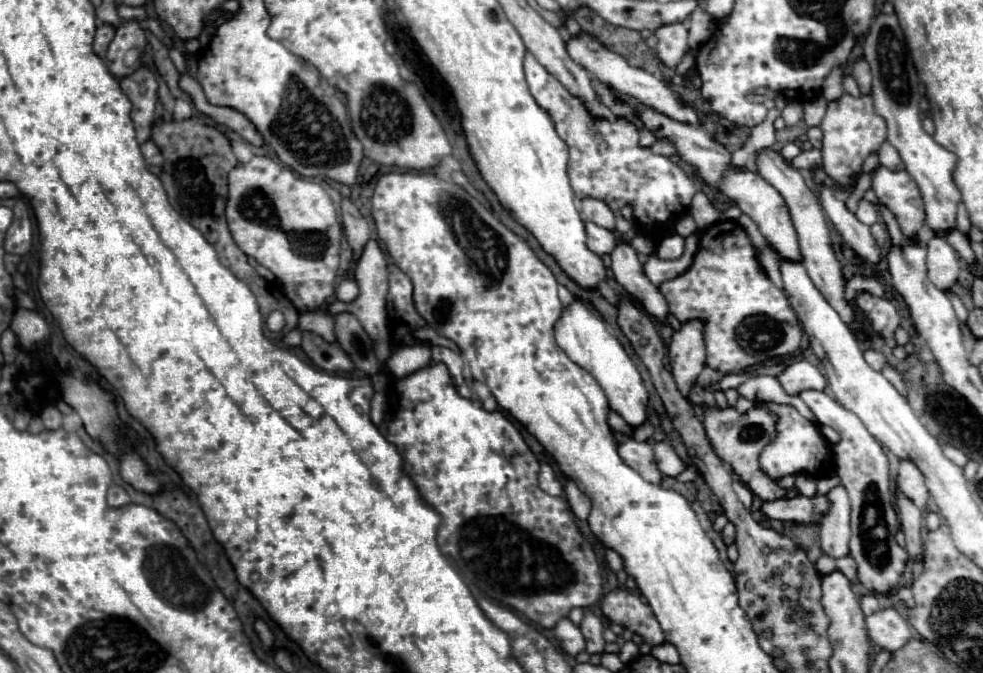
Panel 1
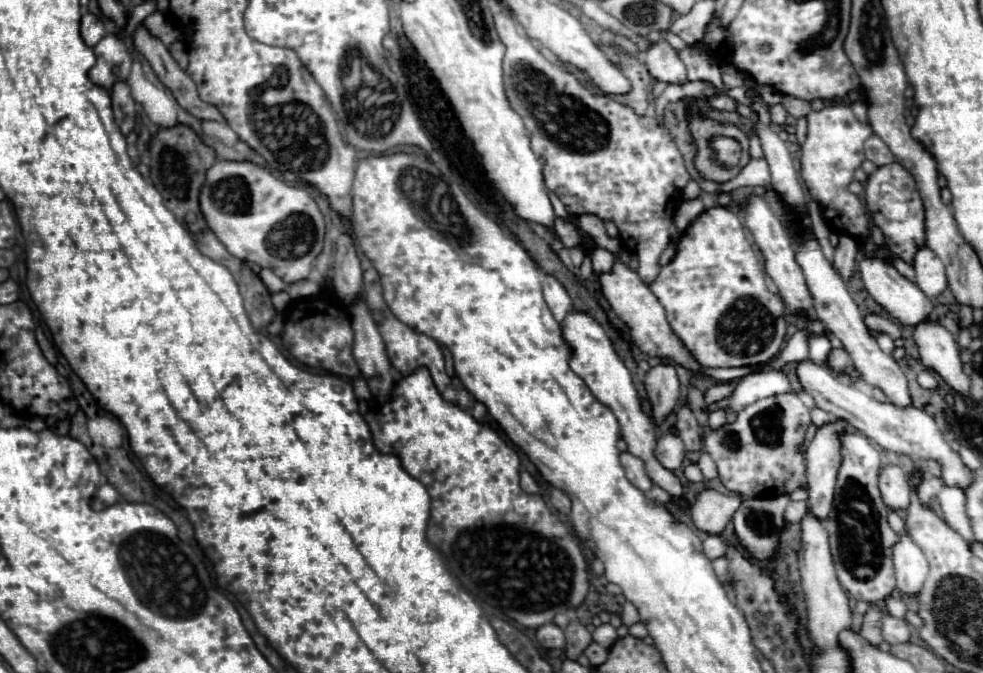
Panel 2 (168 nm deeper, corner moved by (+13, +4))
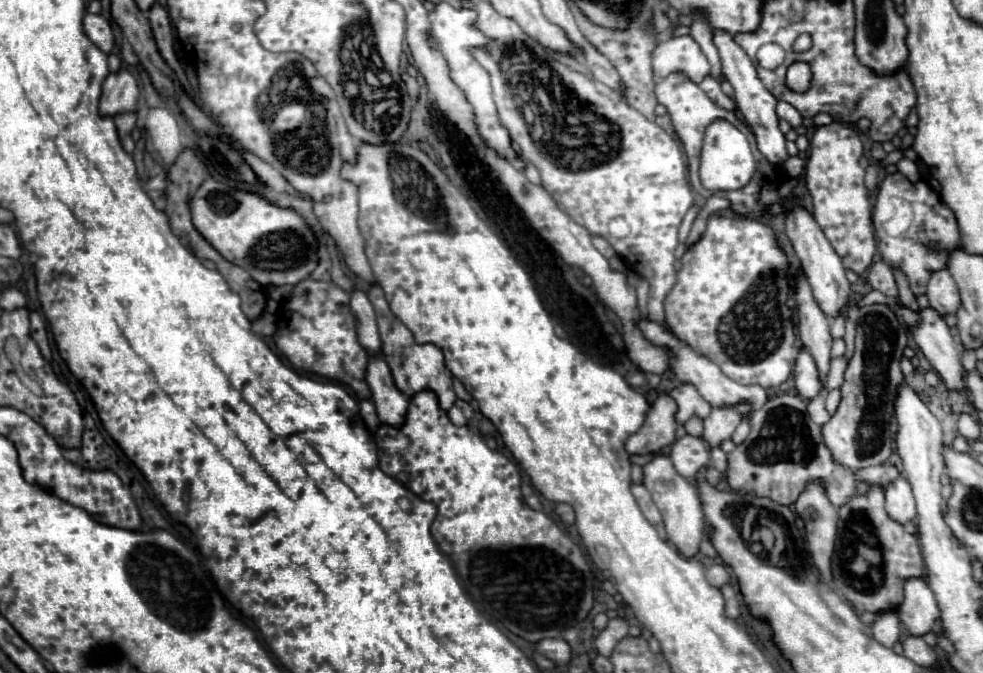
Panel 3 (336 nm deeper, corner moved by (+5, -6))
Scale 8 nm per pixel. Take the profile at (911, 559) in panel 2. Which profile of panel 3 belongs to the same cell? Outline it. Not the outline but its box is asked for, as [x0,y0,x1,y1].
[900,579,940,635]

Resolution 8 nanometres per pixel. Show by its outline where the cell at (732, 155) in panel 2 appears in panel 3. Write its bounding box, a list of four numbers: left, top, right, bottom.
[700,119,756,191]

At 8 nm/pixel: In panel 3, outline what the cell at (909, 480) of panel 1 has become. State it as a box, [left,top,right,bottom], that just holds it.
[886,477,916,525]

